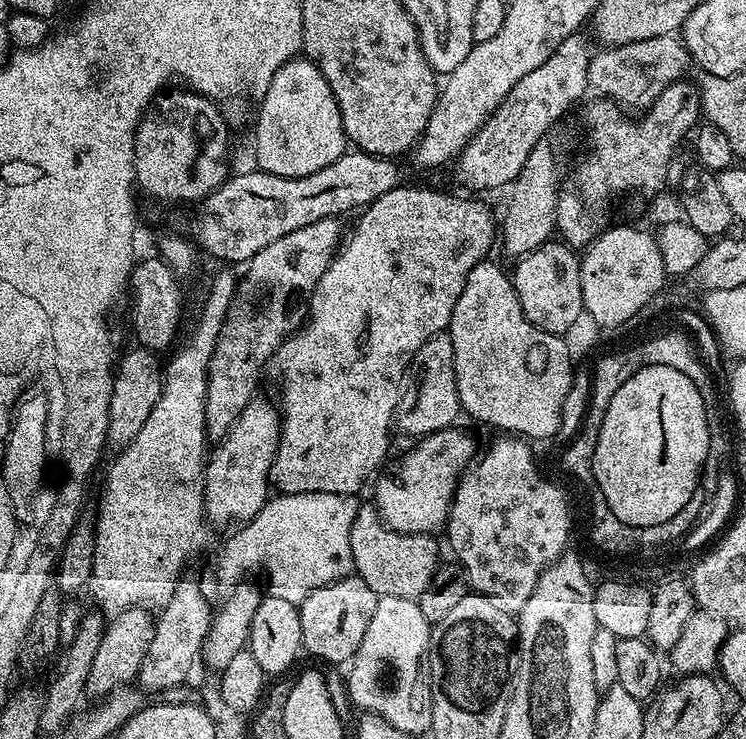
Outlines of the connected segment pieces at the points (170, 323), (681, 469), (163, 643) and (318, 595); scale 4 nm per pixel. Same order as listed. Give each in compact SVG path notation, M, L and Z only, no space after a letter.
M159 255L133 263L130 277L132 328L136 331L135 343L139 347L163 354L175 342L180 319L184 316L184 292L180 289L180 280L181 277Z
M646 366L614 390L594 446L592 480L600 487L599 499L604 500L619 522L634 527L658 526L658 522L674 518L690 502L690 494L701 483L704 460L708 456L709 415L698 386L682 370L670 366Z
M181 578L174 586L173 597L169 604L159 609L155 617L156 629L150 641L150 650L146 650L146 658L142 658L142 666L138 677L141 689L149 688L152 692L164 692L179 689L188 680L196 660L201 659L204 650L204 639L208 627L212 624L214 607L208 601L204 588L196 580Z
M355 574L314 590L314 594L310 594L298 606L303 651L328 664L347 665L358 646L362 646L366 626L370 626L370 618L374 618L377 599L374 590L370 590L370 586L366 586L366 582L362 582L362 578Z

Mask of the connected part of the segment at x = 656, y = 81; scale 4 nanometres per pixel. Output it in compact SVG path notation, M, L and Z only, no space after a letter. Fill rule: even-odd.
M659 35L642 42L605 47L588 61L588 84L596 94L634 110L644 110L644 100L652 105L662 90L683 77L690 57L687 45L677 35Z

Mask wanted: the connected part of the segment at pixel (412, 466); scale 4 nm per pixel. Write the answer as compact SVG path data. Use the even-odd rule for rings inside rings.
M456 426L443 428L440 432L431 432L417 439L413 443L416 445L401 458L396 480L392 476L381 475L375 481L374 507L380 513L380 519L395 532L426 536L439 533L439 528L441 531L447 525L448 507L452 505L456 485L477 455L475 442L458 429Z

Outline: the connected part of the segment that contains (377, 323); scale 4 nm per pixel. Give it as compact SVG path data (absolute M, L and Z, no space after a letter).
M401 186L390 190L386 194L382 194L382 198L378 198L375 202L368 205L367 208L363 209L359 213L360 221L356 224L356 229L352 232L352 237L347 237L346 243L339 249L338 255L333 258L328 264L326 274L322 274L322 278L318 282L318 286L313 292L310 293L310 300L312 305L308 308L308 320L306 316L306 323L299 330L292 333L287 340L281 344L280 349L272 355L270 361L271 371L276 371L276 376L280 379L280 400L278 399L278 411L280 413L280 441L278 442L278 450L274 454L274 462L272 463L272 474L270 477L270 484L277 493L280 494L306 494L307 492L321 492L322 494L342 494L343 496L356 496L359 493L359 488L367 482L368 479L371 481L373 477L381 471L380 463L384 460L384 455L388 452L388 431L391 433L394 428L394 421L398 415L398 409L402 404L402 396L400 400L400 383L404 380L404 375L408 372L408 367L413 367L416 352L420 347L427 342L432 340L438 333L445 331L450 322L450 318L454 314L454 302L458 302L458 294L462 294L462 286L466 286L466 278L470 274L470 270L474 270L474 266L478 266L478 262L482 262L489 255L488 252L492 248L492 240L497 239L498 236L498 220L492 217L492 212L483 204L483 199L472 198L476 200L463 200L460 196L446 196L442 192L434 192L430 188L408 188L409 186Z

